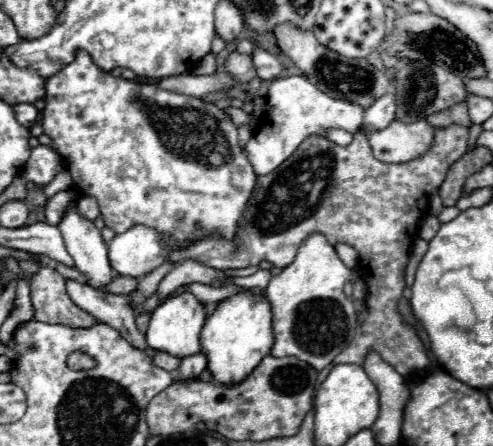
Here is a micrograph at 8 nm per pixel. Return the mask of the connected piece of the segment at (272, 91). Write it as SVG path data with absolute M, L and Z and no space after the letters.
M288 76L276 78L268 84L268 110L260 122L262 124L252 132L244 150L256 174L266 176L268 172L274 172L284 160L288 160L288 156L292 156L292 152L296 152L296 148L308 140L308 136L326 138L326 130L330 128L338 128L350 134L360 132L362 112L350 102L326 96L312 82L308 82L306 76Z

